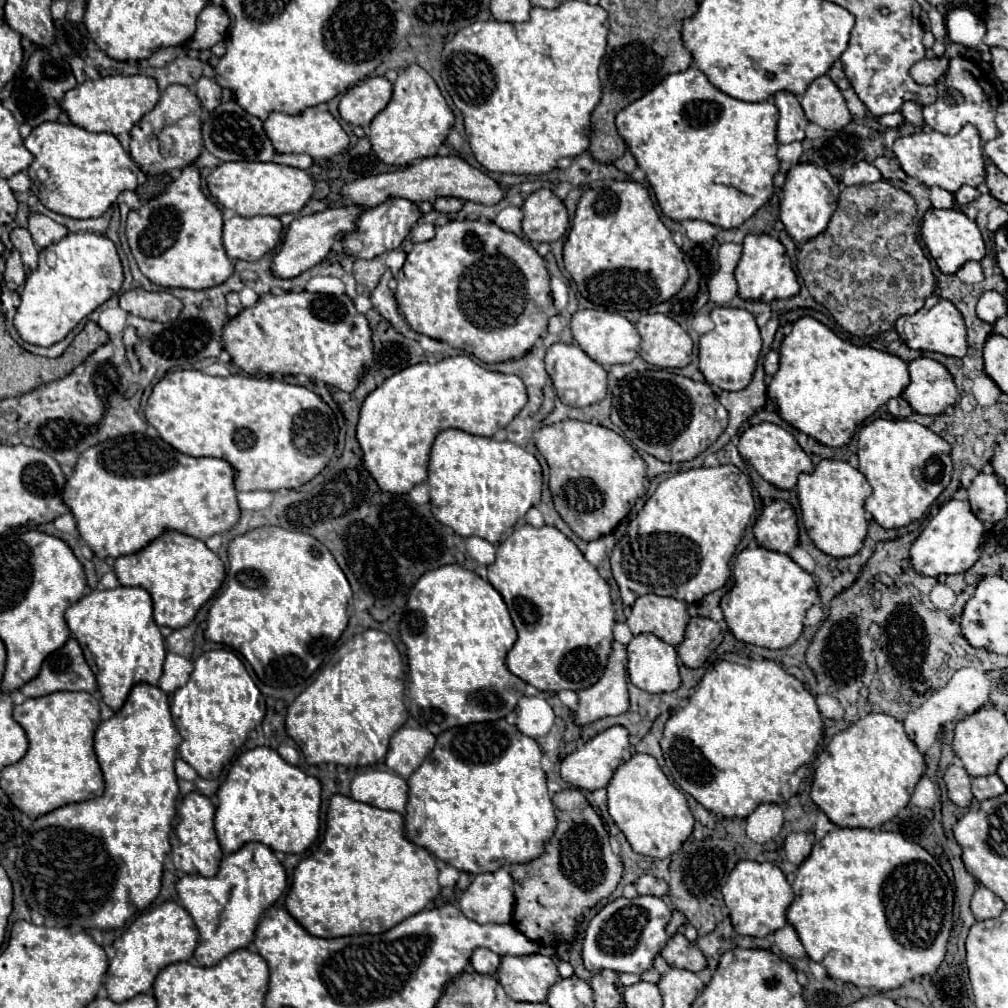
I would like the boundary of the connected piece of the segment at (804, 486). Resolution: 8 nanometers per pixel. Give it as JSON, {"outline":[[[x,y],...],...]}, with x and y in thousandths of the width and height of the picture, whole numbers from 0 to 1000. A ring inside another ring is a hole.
{"outline":[[[814,456],[805,470],[793,470],[791,492],[795,500],[795,512],[803,534],[814,548],[828,554],[846,552],[856,542],[860,530],[860,516],[856,498],[864,490],[860,474],[842,458]]]}

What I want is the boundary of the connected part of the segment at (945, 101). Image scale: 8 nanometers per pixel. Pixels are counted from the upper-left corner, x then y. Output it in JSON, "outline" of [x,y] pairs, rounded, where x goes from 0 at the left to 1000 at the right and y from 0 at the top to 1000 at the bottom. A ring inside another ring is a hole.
{"outline":[[[949,56],[945,60],[941,60],[941,67],[936,75],[936,81],[930,83],[930,99],[922,105],[916,105],[916,117],[918,123],[924,125],[926,129],[934,131],[934,133],[949,133],[957,123],[965,123],[973,137],[985,139],[987,135],[991,135],[991,129],[987,127],[987,111],[991,105],[991,97],[987,87],[975,77],[973,69],[957,56]]]}

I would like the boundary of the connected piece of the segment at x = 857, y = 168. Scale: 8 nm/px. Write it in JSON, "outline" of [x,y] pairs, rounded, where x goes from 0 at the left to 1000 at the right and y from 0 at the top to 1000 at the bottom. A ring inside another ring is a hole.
{"outline":[[[850,161],[846,163],[844,167],[838,169],[836,177],[834,177],[834,183],[836,185],[846,185],[846,183],[862,183],[862,181],[870,181],[874,179],[874,171],[862,163],[862,161]]]}

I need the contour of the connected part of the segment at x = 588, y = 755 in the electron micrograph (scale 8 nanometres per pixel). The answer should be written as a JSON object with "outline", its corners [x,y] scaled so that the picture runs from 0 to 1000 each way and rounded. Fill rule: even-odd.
{"outline":[[[606,720],[602,724],[598,724],[596,728],[592,728],[588,734],[584,734],[578,742],[570,744],[568,748],[564,748],[559,758],[557,758],[557,770],[559,774],[566,776],[572,782],[578,784],[594,784],[600,782],[608,770],[608,764],[618,756],[624,754],[628,750],[626,738],[624,738],[624,726],[618,720]]]}

